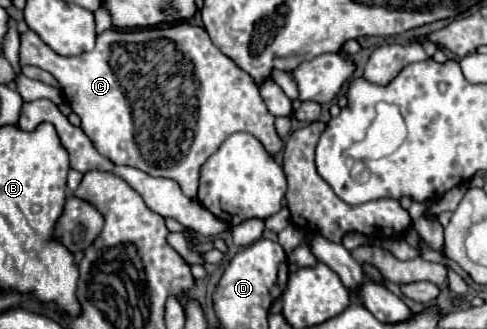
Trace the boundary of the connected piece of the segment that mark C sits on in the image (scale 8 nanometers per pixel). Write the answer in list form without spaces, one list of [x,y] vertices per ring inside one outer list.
[[[193,23],[165,29],[109,29],[97,37],[93,51],[77,57],[57,55],[33,31],[27,31],[21,35],[21,63],[41,67],[57,79],[65,99],[69,99],[73,113],[81,117],[81,127],[97,145],[99,153],[117,165],[131,165],[153,177],[173,179],[191,199],[197,197],[203,163],[221,147],[225,137],[245,131],[257,137],[273,157],[283,149],[283,141],[273,127],[275,117],[265,107],[257,83],[211,43],[205,29]]]

